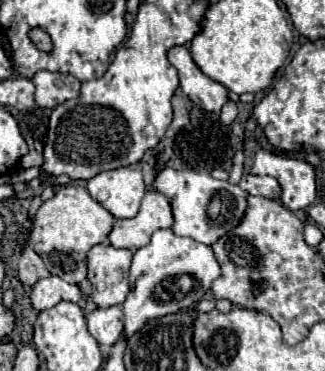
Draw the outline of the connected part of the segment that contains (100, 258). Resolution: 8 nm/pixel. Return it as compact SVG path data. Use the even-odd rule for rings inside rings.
M100 243L88 253L88 281L92 283L92 301L98 307L120 305L130 293L130 261L132 249L116 249L110 243Z

